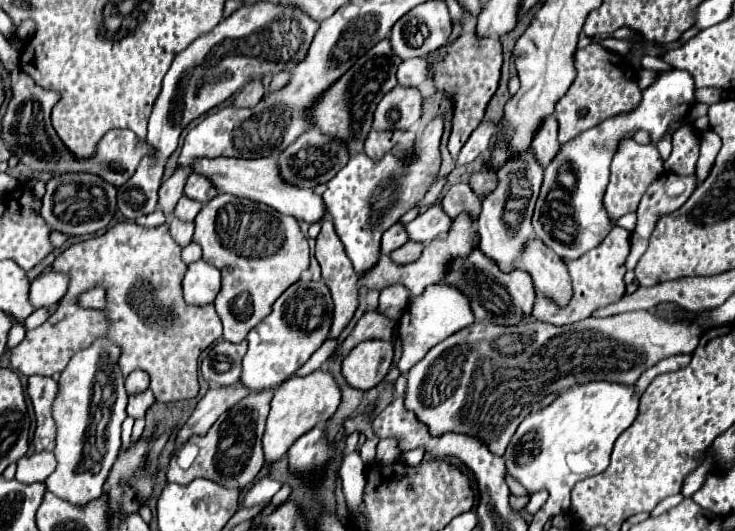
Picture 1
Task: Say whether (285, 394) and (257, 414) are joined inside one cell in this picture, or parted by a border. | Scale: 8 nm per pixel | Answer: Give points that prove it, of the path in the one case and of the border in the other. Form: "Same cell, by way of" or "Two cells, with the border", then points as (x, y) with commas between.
Two cells, with the border (266, 463), (266, 460), (264, 459), (264, 452), (262, 449), (262, 439), (266, 428), (266, 421), (269, 417), (270, 403), (274, 396), (274, 389)

